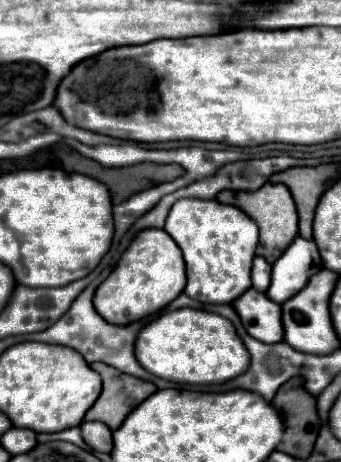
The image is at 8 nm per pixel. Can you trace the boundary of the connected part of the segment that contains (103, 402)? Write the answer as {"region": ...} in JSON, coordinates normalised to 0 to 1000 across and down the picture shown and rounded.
{"region":[[[296,784],[267,788],[267,797],[302,818],[302,848],[267,879],[267,887],[249,896],[255,913],[290,909],[326,931],[343,931],[372,905],[372,896],[460,844],[449,827],[372,814]]]}

